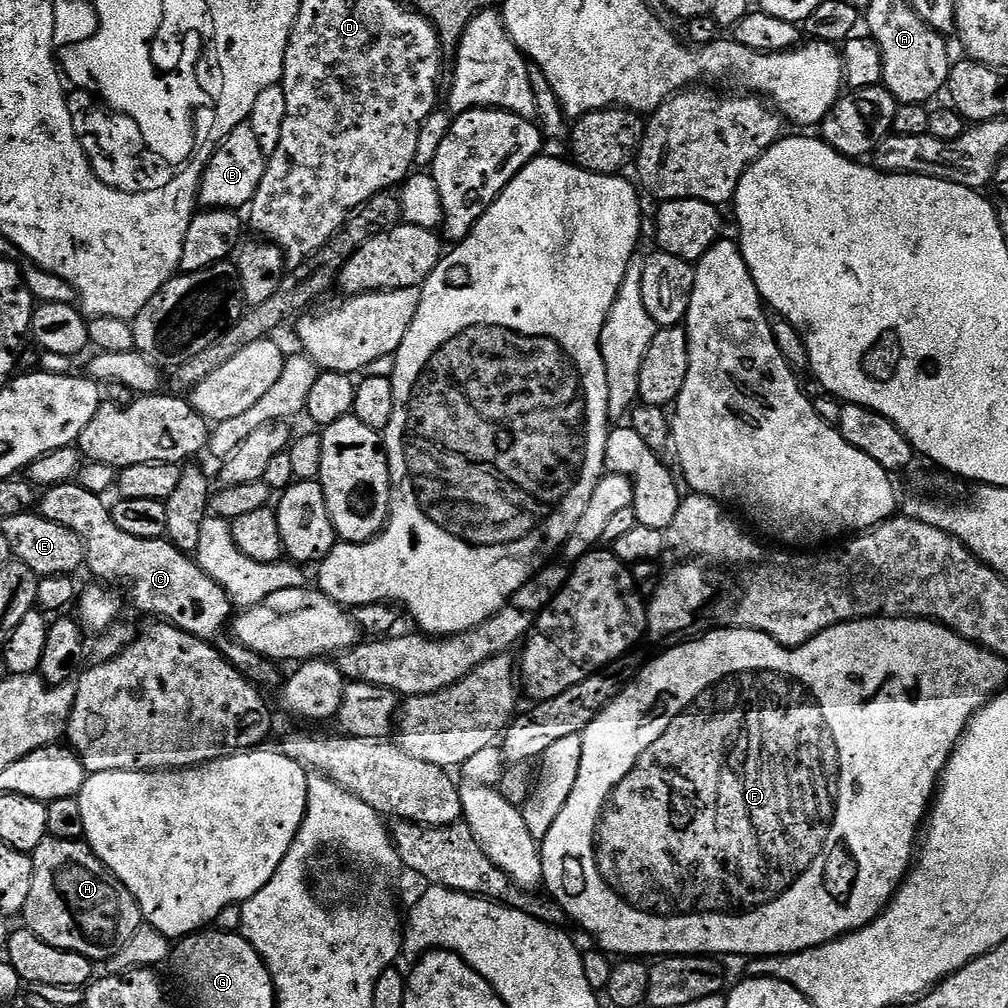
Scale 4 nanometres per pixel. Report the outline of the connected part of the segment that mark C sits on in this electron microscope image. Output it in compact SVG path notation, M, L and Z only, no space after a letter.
M72 481L56 484L45 489L38 502L39 513L48 521L58 522L73 529L85 539L85 561L88 570L102 582L114 583L114 580L128 580L128 588L132 591L132 600L144 612L154 612L155 617L171 622L184 632L198 636L201 640L215 641L220 631L229 627L234 616L234 601L228 596L228 591L197 564L195 559L178 549L165 537L158 539L142 539L122 530L112 516L111 507L106 500L86 490L83 484Z

